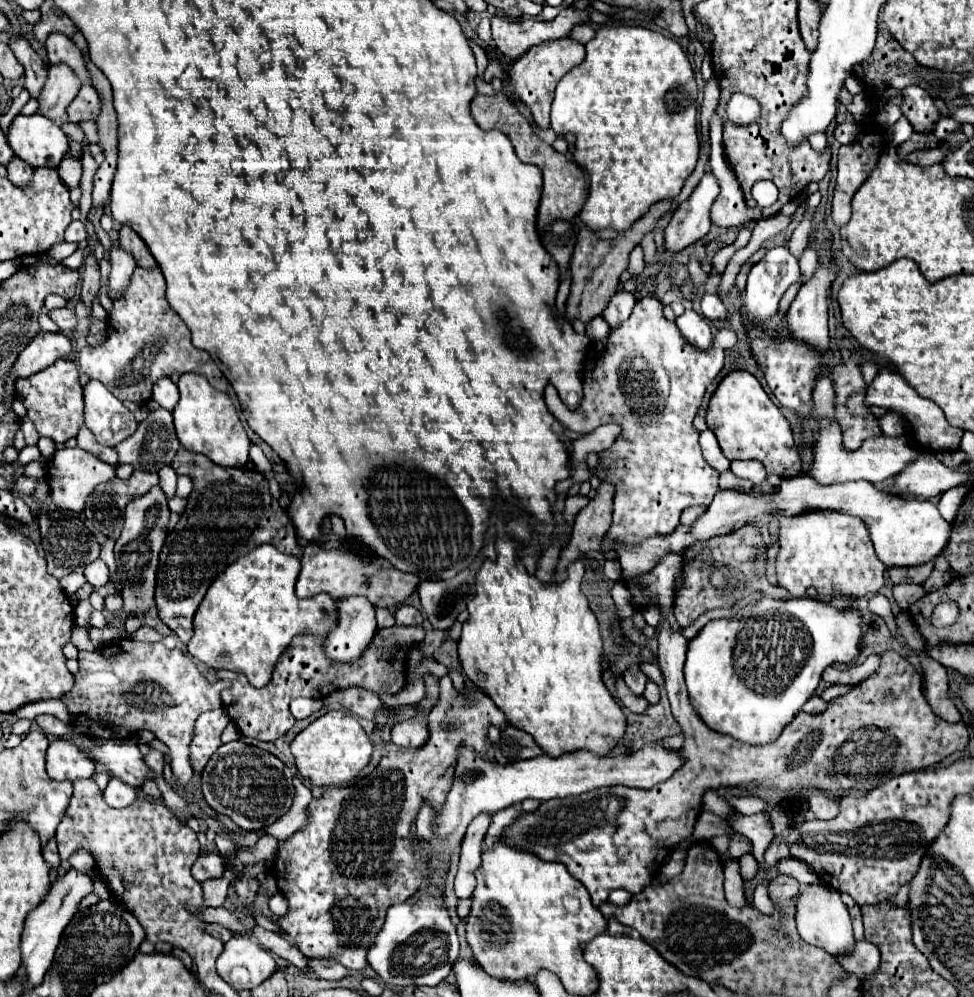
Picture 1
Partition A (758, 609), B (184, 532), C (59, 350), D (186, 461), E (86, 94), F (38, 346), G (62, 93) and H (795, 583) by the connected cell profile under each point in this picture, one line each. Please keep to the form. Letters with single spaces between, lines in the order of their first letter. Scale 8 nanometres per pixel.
A
B D
C F
E
G
H

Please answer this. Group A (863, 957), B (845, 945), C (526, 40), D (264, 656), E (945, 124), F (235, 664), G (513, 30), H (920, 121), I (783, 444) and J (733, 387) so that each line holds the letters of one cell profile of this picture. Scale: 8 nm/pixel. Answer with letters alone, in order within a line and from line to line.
A
B
C G
D F
E
H
I J

